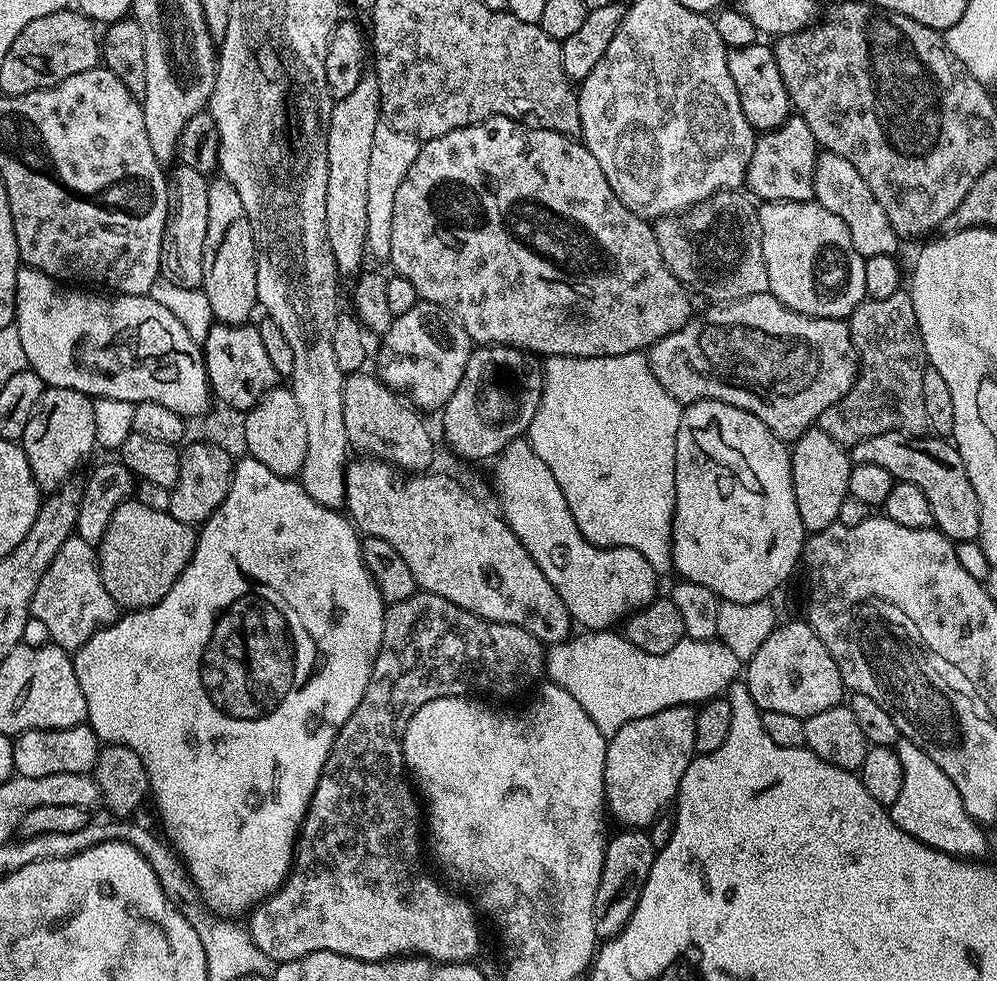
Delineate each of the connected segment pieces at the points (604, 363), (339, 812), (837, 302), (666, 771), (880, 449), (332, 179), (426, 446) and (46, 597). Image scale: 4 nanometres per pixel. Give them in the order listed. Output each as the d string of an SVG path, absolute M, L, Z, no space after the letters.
M643 351L617 356L549 356L543 361L544 393L538 410L530 422L526 439L532 445L534 454L552 468L555 480L566 494L566 502L578 522L578 530L590 543L600 548L637 548L643 552L646 562L654 566L658 574L671 573L672 567L672 515L676 513L676 443L682 405L654 378L648 365L648 357Z
M417 590L410 598L406 598L402 602L387 605L384 610L382 642L376 655L376 661L372 664L370 682L366 682L366 694L362 694L362 702L358 702L358 706L354 706L354 714L350 714L350 718L346 718L346 722L338 730L330 754L326 758L326 766L322 766L318 786L314 790L312 801L308 803L308 809L304 815L304 825L300 828L300 835L296 841L292 870L289 872L287 880L280 885L280 889L268 899L260 901L247 917L249 920L248 924L246 923L246 931L251 936L254 946L258 946L258 950L262 950L262 954L269 961L282 964L315 952L333 952L334 954L342 954L346 958L358 958L359 960L390 960L414 955L442 964L463 964L475 961L477 959L475 956L480 952L480 924L476 921L477 909L463 895L460 897L455 896L452 892L447 892L424 869L424 860L420 857L422 804L406 775L404 763L406 726L410 722L410 718L414 718L417 710L426 702L434 702L434 698L468 696L476 692L485 692L488 696L516 696L519 692L526 691L532 683L535 685L545 675L545 672L545 645L541 644L540 640L534 638L534 634L530 634L525 628L499 624L481 616L475 616L472 612L454 606L454 602L450 602L446 598L423 590Z
M812 200L764 202L759 205L758 211L762 251L769 275L768 291L777 296L790 310L807 316L821 316L831 320L851 316L853 310L866 298L866 266L865 257L860 256L858 250L854 250L854 242L850 238L850 230L846 230L846 222L842 222L838 214L830 214L830 210Z
M691 705L667 707L657 714L646 718L634 719L622 729L609 737L606 750L606 766L603 767L603 784L605 805L607 811L622 824L632 830L642 830L650 827L675 799L680 790L681 778L689 768L689 762L694 759L696 711Z
M904 432L874 434L862 442L851 445L852 464L874 462L874 466L883 466L897 480L910 482L926 494L930 510L934 510L935 527L943 532L949 540L975 541L980 534L980 503L974 486L966 474L966 466L958 454L955 443L931 434L907 436Z
M365 74L358 86L350 90L350 94L339 97L332 105L326 138L326 234L330 238L330 250L341 277L355 277L365 267L363 264L368 247L366 189L370 149L374 143L374 130L381 122L380 91L375 75Z
M361 370L344 377L342 419L346 422L349 445L355 451L357 448L357 453L371 456L374 460L384 460L405 473L427 473L433 467L432 455L436 448L432 445L432 436L428 433L427 426L424 425L425 417L407 399L386 387L379 375L369 372Z
M75 534L66 542L62 542L62 548L58 550L58 554L54 554L54 562L50 562L50 566L38 582L38 588L34 590L30 616L31 619L42 622L42 626L46 626L51 643L65 650L82 647L96 631L117 619L118 606L114 598L106 594L106 586L102 586L98 552L93 545L87 544L81 536Z

